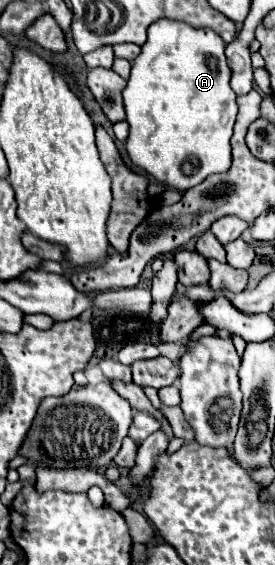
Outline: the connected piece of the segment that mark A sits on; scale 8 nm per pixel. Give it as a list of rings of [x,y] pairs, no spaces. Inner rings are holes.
[[[158,20],[148,28],[148,40],[142,46],[142,52],[138,54],[138,58],[132,62],[132,72],[130,72],[128,84],[122,90],[124,108],[126,108],[126,122],[130,124],[130,132],[128,132],[128,138],[126,138],[126,152],[128,152],[130,162],[134,166],[142,168],[144,172],[148,172],[156,182],[160,182],[164,186],[170,186],[178,192],[186,192],[186,190],[194,188],[196,184],[200,184],[210,174],[224,172],[224,170],[230,168],[230,136],[232,136],[232,126],[234,126],[234,120],[236,120],[238,106],[236,106],[236,94],[230,88],[230,68],[226,64],[224,46],[226,46],[226,42],[220,40],[220,36],[216,36],[216,32],[212,32],[212,30],[196,30],[196,28],[190,28],[188,24],[178,24],[176,20]],[[192,160],[198,160],[196,168],[188,174],[182,172],[182,166],[186,162],[192,162]]]

